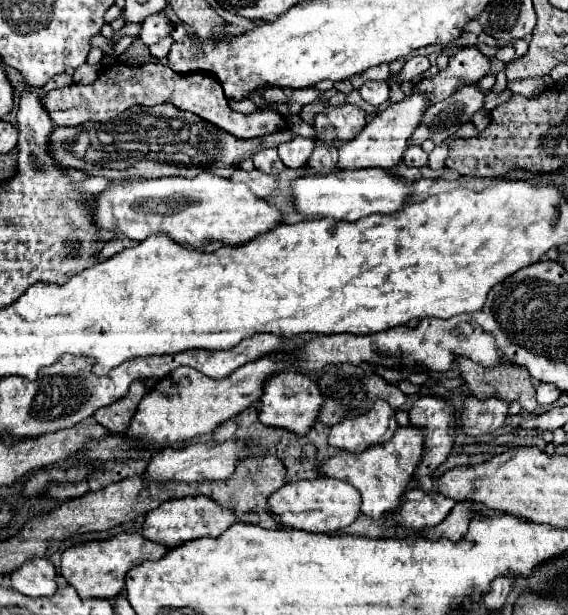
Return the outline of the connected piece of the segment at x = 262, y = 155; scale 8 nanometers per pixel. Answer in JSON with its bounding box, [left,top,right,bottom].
[253,149,285,175]

